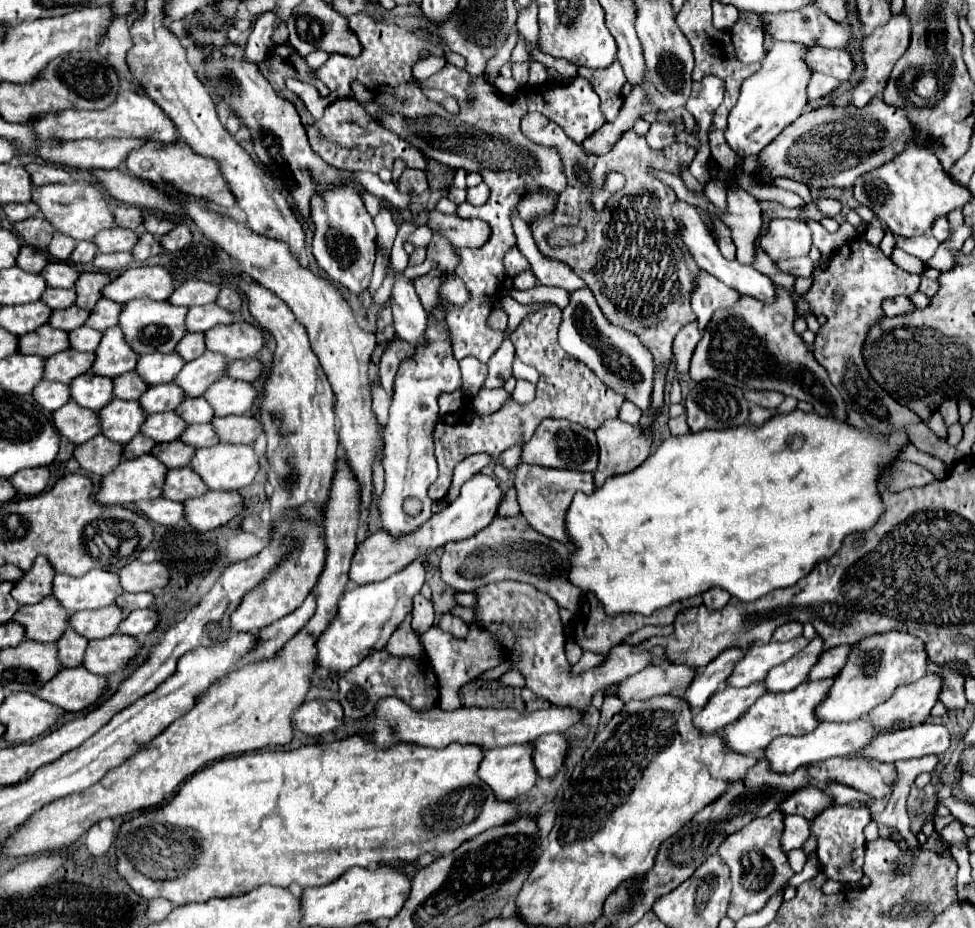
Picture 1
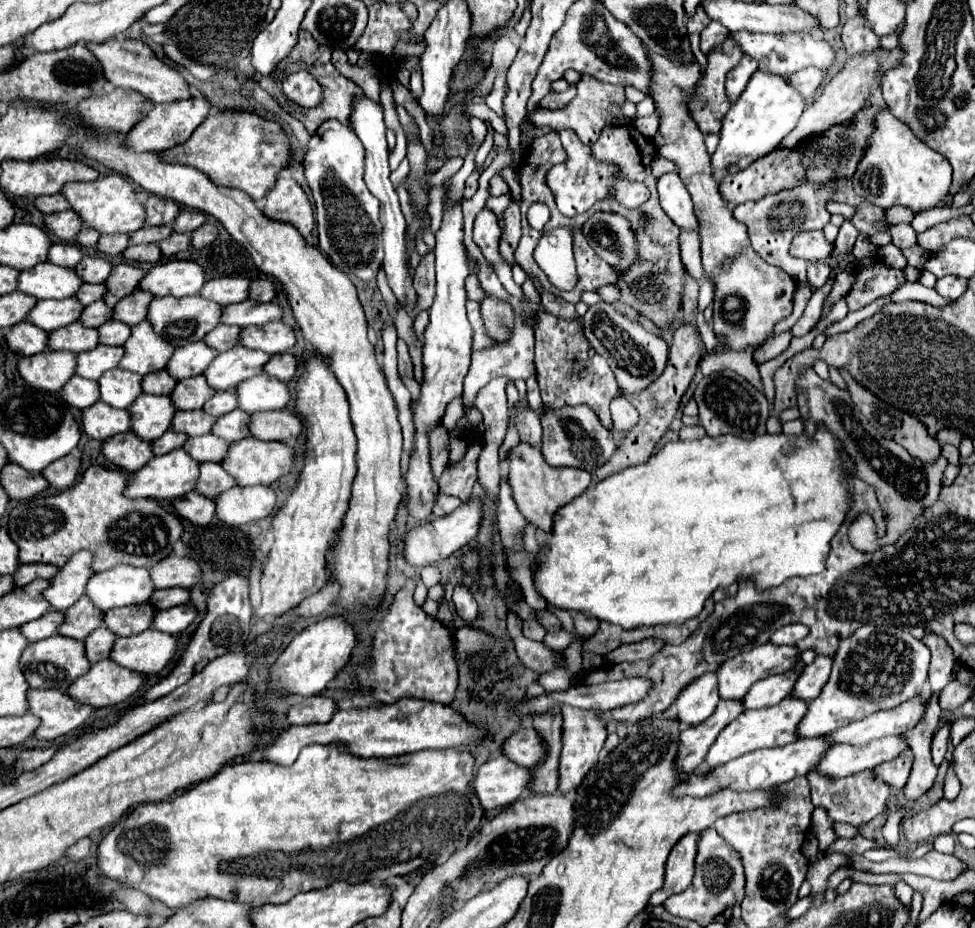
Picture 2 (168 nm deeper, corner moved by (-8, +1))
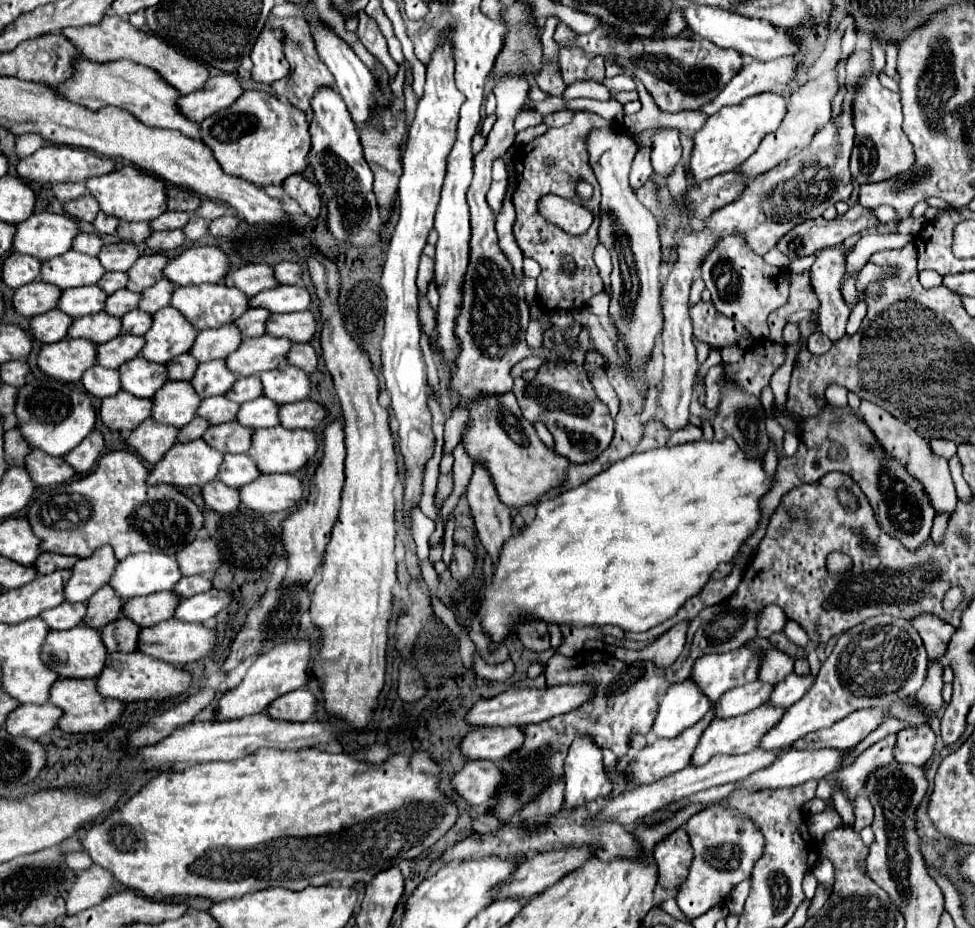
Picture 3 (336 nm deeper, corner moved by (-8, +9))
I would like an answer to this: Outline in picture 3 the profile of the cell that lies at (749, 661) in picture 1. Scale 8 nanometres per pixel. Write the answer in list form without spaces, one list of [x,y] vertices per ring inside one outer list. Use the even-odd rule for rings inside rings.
[[[744,645],[732,653],[704,655],[694,663],[690,679],[714,703],[728,689],[756,681],[760,655],[754,647]]]

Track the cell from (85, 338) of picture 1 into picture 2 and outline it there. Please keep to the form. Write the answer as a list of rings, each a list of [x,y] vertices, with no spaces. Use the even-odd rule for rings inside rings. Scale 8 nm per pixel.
[[[110,319],[98,327],[98,335],[100,335],[102,345],[122,345],[130,335],[130,327],[120,321]]]

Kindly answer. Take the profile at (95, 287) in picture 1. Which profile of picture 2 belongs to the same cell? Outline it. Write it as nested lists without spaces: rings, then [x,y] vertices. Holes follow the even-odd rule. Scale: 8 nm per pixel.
[[[128,263],[116,265],[112,269],[112,277],[108,277],[108,281],[106,281],[108,291],[102,297],[106,301],[106,305],[116,305],[122,297],[132,293],[138,287],[142,275],[144,275],[144,271],[134,265],[128,265]]]

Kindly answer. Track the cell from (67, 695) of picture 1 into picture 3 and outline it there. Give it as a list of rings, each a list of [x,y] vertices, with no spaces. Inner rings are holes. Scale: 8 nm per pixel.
[[[110,653],[106,667],[102,675],[96,681],[98,693],[102,697],[112,697],[120,701],[148,701],[148,699],[166,699],[166,697],[176,697],[188,691],[192,683],[192,675],[184,669],[178,669],[170,663],[164,663],[160,659],[148,657],[146,653]]]

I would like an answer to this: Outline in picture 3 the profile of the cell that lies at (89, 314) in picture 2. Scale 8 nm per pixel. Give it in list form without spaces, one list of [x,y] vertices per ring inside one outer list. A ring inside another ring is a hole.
[[[120,289],[116,293],[112,293],[108,299],[106,299],[106,307],[104,311],[114,315],[114,317],[122,317],[124,313],[128,311],[134,311],[140,303],[140,293],[132,293],[128,289]]]

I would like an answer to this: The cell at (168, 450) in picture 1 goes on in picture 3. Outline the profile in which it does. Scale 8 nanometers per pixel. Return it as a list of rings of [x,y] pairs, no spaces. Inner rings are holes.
[[[230,421],[222,425],[212,425],[204,433],[204,439],[222,453],[248,453],[252,445],[252,433],[254,429],[248,429],[238,421]]]

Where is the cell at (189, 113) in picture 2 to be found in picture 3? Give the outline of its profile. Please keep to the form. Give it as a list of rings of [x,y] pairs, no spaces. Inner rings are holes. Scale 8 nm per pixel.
[[[222,73],[218,77],[212,77],[204,89],[182,95],[178,99],[178,107],[188,119],[202,123],[212,113],[218,113],[238,101],[240,93],[244,93],[244,89],[238,79],[232,73]]]

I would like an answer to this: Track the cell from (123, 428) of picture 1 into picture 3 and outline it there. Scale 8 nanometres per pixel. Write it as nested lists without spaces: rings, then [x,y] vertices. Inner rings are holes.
[[[168,381],[154,397],[152,419],[164,425],[184,427],[196,417],[200,395],[190,381]]]

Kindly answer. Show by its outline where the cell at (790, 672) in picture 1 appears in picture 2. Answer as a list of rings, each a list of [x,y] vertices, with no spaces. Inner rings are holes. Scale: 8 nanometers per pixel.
[[[794,667],[788,673],[778,673],[772,677],[766,677],[764,681],[756,681],[748,695],[742,699],[746,709],[762,709],[780,703],[784,697],[792,693],[792,685],[796,683],[796,677],[802,673],[802,669]]]

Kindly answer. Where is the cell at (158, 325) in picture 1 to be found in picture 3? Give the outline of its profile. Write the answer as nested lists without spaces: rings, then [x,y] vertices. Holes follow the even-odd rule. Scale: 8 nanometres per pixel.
[[[202,283],[194,287],[178,287],[172,295],[172,307],[182,311],[182,315],[196,327],[196,329],[212,329],[226,323],[236,321],[240,315],[248,311],[248,295],[236,287],[228,287],[224,283]]]

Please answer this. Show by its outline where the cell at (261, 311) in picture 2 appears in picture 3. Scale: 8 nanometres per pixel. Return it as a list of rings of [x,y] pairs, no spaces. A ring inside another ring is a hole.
[[[292,285],[292,287],[278,287],[258,293],[250,299],[250,307],[266,307],[272,313],[292,313],[292,311],[306,311],[312,303],[308,289]]]

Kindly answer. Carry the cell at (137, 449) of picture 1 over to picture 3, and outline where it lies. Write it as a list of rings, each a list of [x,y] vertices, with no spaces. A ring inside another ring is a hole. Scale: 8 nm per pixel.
[[[196,417],[196,419],[190,421],[186,427],[180,429],[178,441],[180,441],[180,443],[188,443],[188,441],[194,441],[194,439],[200,439],[200,437],[206,433],[208,427],[210,427],[208,421],[204,421],[202,417]]]

